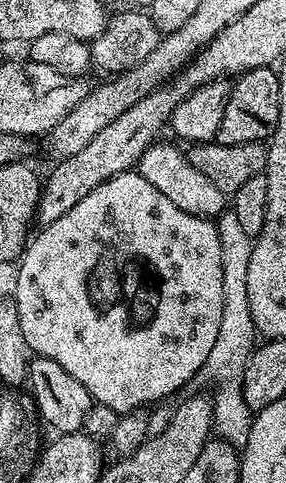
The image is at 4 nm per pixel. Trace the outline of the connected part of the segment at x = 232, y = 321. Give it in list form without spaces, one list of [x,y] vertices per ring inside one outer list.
[[[231,211],[221,213],[215,226],[218,243],[222,243],[222,323],[218,326],[218,339],[214,339],[214,347],[206,359],[202,377],[216,388],[211,390],[210,396],[213,403],[212,423],[219,440],[228,441],[235,449],[243,450],[244,444],[250,439],[254,416],[254,411],[246,407],[246,399],[242,395],[244,368],[258,337],[256,324],[250,315],[250,297],[246,295],[246,274],[250,268],[254,238],[246,235],[246,231],[238,224],[238,215]]]

